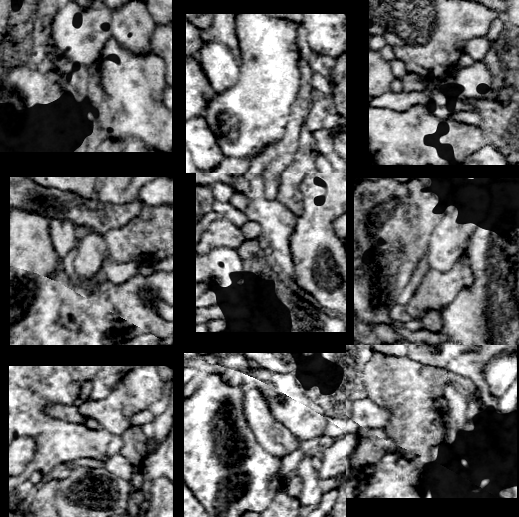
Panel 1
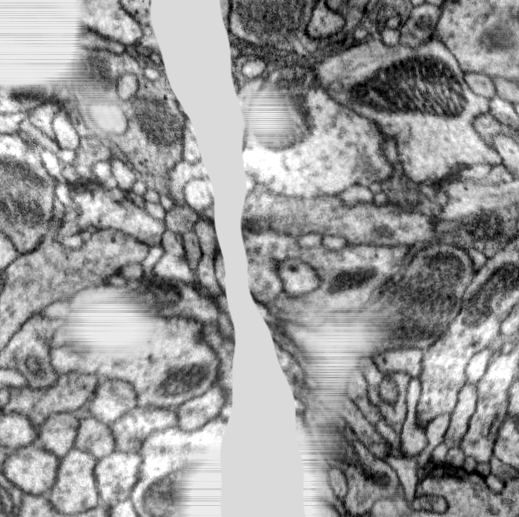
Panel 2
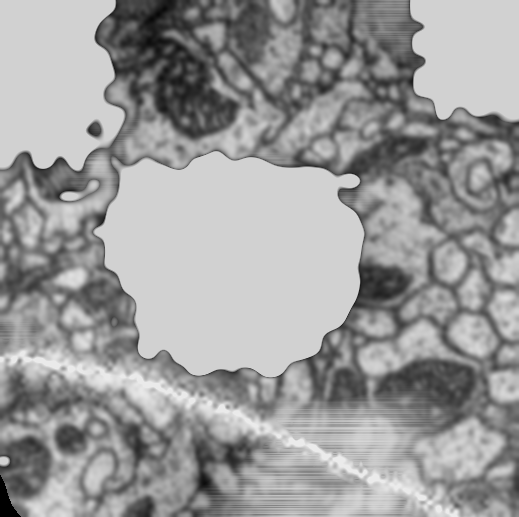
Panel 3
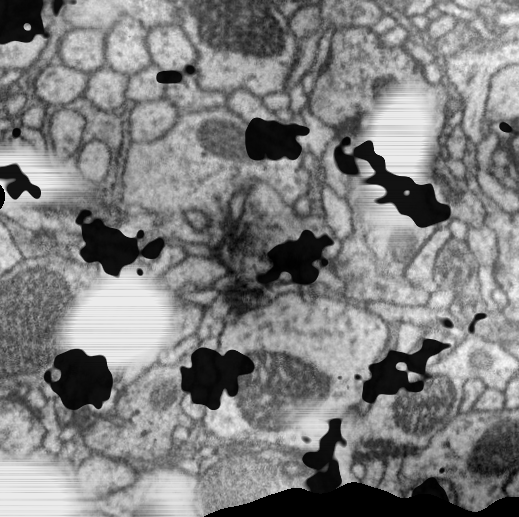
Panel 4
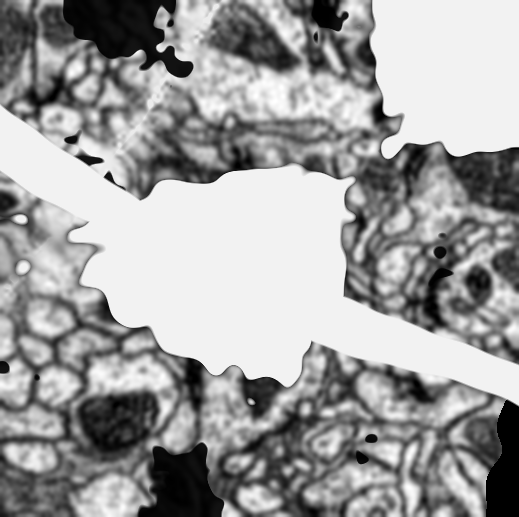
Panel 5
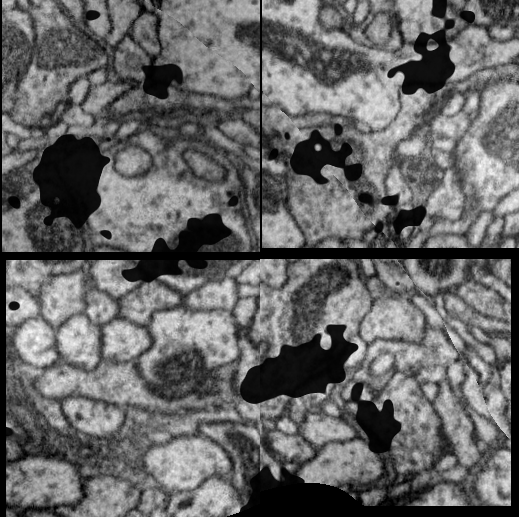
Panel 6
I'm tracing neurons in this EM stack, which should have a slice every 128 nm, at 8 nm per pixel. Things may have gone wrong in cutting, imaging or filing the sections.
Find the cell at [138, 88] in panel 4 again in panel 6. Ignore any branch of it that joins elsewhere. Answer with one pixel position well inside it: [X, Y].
[101, 308]

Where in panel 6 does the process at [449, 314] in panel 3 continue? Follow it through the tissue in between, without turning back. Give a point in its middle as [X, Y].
[137, 307]

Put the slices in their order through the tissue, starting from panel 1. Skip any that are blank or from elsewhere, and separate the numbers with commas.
1, 2, 3, 4, 5, 6

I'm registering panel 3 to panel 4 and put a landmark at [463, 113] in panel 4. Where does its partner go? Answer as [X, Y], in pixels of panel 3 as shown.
[196, 441]

